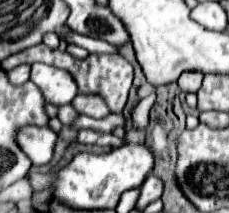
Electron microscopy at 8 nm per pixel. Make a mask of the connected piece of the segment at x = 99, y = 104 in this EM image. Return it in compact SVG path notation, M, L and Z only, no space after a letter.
M76 96L74 102L72 102L74 110L78 114L88 114L92 118L104 118L108 116L108 108L104 104L102 98L96 98L96 96Z

